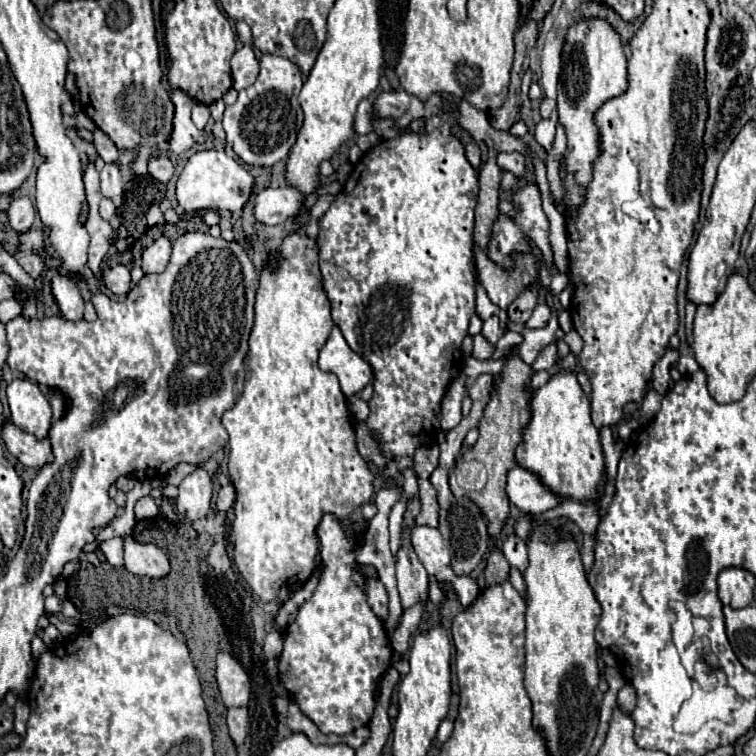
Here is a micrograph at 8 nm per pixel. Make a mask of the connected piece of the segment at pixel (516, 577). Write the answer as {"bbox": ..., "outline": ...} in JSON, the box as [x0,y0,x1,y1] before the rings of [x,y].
{"bbox":[510,569,526,601],"outline":[[[512,569],[510,571],[510,583],[514,585],[514,589],[524,597],[524,601],[526,601],[526,583],[524,583],[524,577],[522,577],[522,573],[518,571],[518,569]]]}

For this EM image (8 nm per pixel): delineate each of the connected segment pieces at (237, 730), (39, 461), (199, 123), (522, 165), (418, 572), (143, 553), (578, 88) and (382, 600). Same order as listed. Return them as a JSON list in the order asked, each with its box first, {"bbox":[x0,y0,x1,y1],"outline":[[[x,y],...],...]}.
[{"bbox":[228,707,248,745],"outline":[[[238,707],[238,709],[228,709],[228,733],[236,745],[240,745],[248,733],[248,709]]]},{"bbox":[2,419,52,469],"outline":[[[10,419],[2,425],[2,441],[6,449],[24,465],[40,469],[42,465],[52,461],[52,449],[50,439],[38,441],[34,435],[28,435],[26,431],[20,431]]]},{"bbox":[191,103,210,130],"outline":[[[196,103],[192,108],[191,118],[199,130],[203,130],[210,119],[210,111],[207,105]]]},{"bbox":[496,151,526,177],"outline":[[[498,151],[496,153],[496,163],[506,169],[506,171],[512,171],[516,177],[524,177],[526,175],[526,161],[520,153],[512,151],[512,153],[504,153],[504,151]]]},{"bbox":[396,547,428,611],"outline":[[[402,547],[398,551],[396,577],[398,577],[400,603],[404,611],[414,607],[416,603],[428,601],[428,573],[412,553],[412,547]]]},{"bbox":[124,535,170,579],"outline":[[[132,535],[124,537],[124,561],[124,567],[130,573],[152,579],[160,579],[170,571],[170,561],[160,547],[152,543],[138,543],[132,539]]]},{"bbox":[558,1,628,219],"outline":[[[592,1],[590,7],[584,11],[584,15],[588,19],[576,23],[574,27],[570,27],[564,49],[562,49],[562,73],[560,73],[560,81],[558,81],[558,123],[564,127],[566,131],[566,139],[568,139],[568,151],[562,157],[566,175],[562,177],[562,187],[564,187],[564,197],[562,197],[562,205],[558,207],[558,211],[568,219],[572,219],[576,213],[574,209],[580,207],[586,199],[586,187],[592,181],[592,165],[596,161],[596,157],[600,155],[600,133],[598,127],[594,123],[594,113],[608,101],[614,99],[618,95],[622,95],[628,89],[626,83],[626,57],[622,53],[622,43],[618,33],[614,31],[614,27],[606,21],[606,17],[610,15],[610,11],[600,5],[598,1]]]},{"bbox":[364,579,388,621],"outline":[[[368,579],[364,591],[366,591],[368,605],[372,607],[372,611],[376,613],[376,617],[384,621],[386,615],[388,615],[388,595],[386,595],[386,587],[378,579]]]}]

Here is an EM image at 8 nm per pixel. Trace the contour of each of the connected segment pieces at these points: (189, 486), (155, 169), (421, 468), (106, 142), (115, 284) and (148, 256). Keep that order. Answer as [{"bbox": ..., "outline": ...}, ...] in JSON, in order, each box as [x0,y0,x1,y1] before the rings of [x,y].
[{"bbox":[176,467,212,523],"outline":[[[198,467],[178,485],[176,511],[188,521],[194,523],[204,519],[212,509],[212,479],[206,469]]]},{"bbox":[148,155,174,183],"outline":[[[160,155],[160,157],[152,159],[152,161],[148,161],[148,173],[158,181],[168,183],[170,177],[174,175],[174,165],[166,155]]]},{"bbox":[414,445,438,479],"outline":[[[428,445],[428,447],[420,447],[418,451],[416,451],[416,455],[414,455],[414,463],[416,463],[416,467],[414,467],[414,471],[416,471],[416,475],[418,477],[424,477],[424,479],[428,479],[430,477],[430,473],[436,469],[436,465],[438,465],[438,445]]]},{"bbox":[94,129,119,163],"outline":[[[96,129],[96,131],[94,131],[94,135],[96,135],[98,155],[100,155],[106,163],[116,163],[119,157],[119,150],[118,147],[112,143],[112,139],[110,139],[104,131],[100,131],[100,129]]]},{"bbox":[104,265,130,295],"outline":[[[116,265],[104,275],[106,287],[114,295],[126,295],[130,291],[130,269],[126,265]]]},{"bbox":[142,237,172,273],"outline":[[[158,237],[144,253],[142,253],[142,269],[144,273],[162,273],[170,261],[172,243],[166,237]]]}]

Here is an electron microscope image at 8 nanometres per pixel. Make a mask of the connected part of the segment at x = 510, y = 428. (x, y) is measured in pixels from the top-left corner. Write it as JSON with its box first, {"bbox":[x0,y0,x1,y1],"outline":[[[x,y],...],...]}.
{"bbox":[450,355,534,539],"outline":[[[512,355],[506,367],[500,371],[500,381],[496,383],[496,391],[490,403],[484,409],[484,417],[480,421],[480,437],[474,447],[464,451],[462,459],[456,463],[454,471],[450,473],[450,491],[456,497],[468,497],[480,507],[480,513],[488,521],[488,535],[496,539],[510,517],[510,501],[506,495],[506,475],[512,467],[516,467],[514,451],[520,445],[522,431],[528,425],[532,413],[528,411],[528,399],[532,399],[534,389],[530,379],[534,369],[526,365],[520,357]]]}

